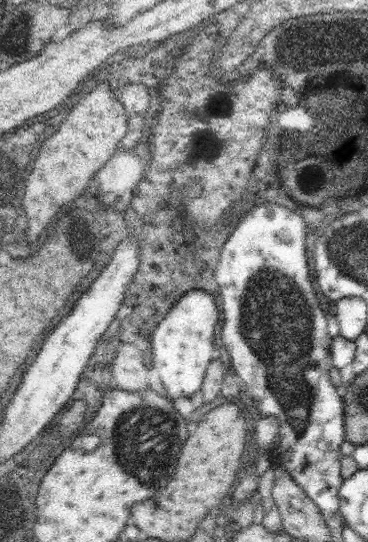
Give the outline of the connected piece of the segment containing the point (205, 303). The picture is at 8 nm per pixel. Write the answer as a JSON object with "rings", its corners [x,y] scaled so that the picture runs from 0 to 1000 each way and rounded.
{"rings":[[[514,537],[454,585],[427,600],[410,637],[416,637],[416,679],[429,701],[443,710],[440,732],[467,744],[489,732],[519,734],[549,718],[557,686],[587,661],[590,640],[582,631],[584,600],[595,592],[587,550],[563,537]]]}

